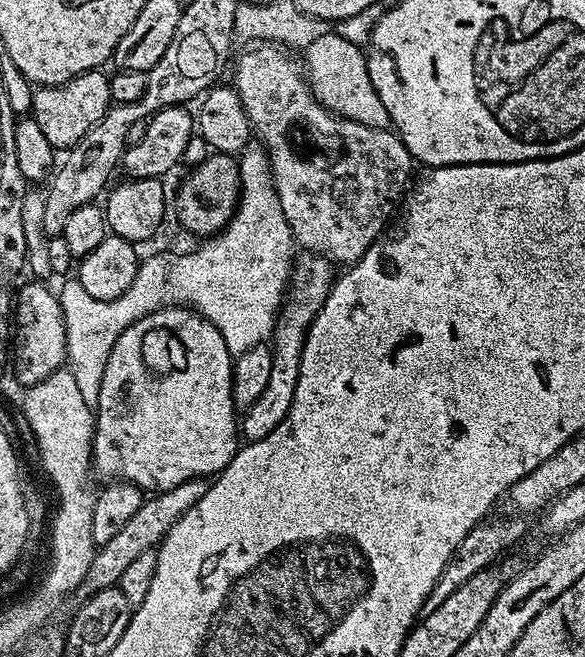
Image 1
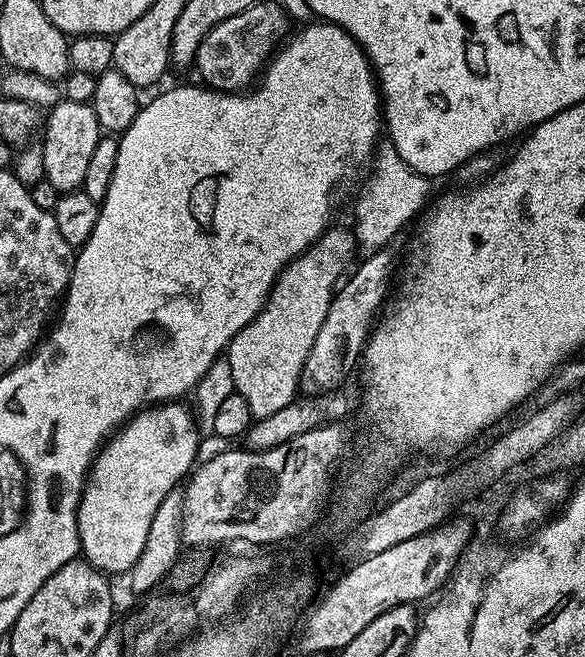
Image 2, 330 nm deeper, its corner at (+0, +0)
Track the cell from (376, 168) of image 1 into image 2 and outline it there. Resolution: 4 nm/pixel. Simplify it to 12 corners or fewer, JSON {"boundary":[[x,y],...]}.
{"boundary":[[259,2],[202,38],[194,72],[239,93],[285,39],[289,15]]}

